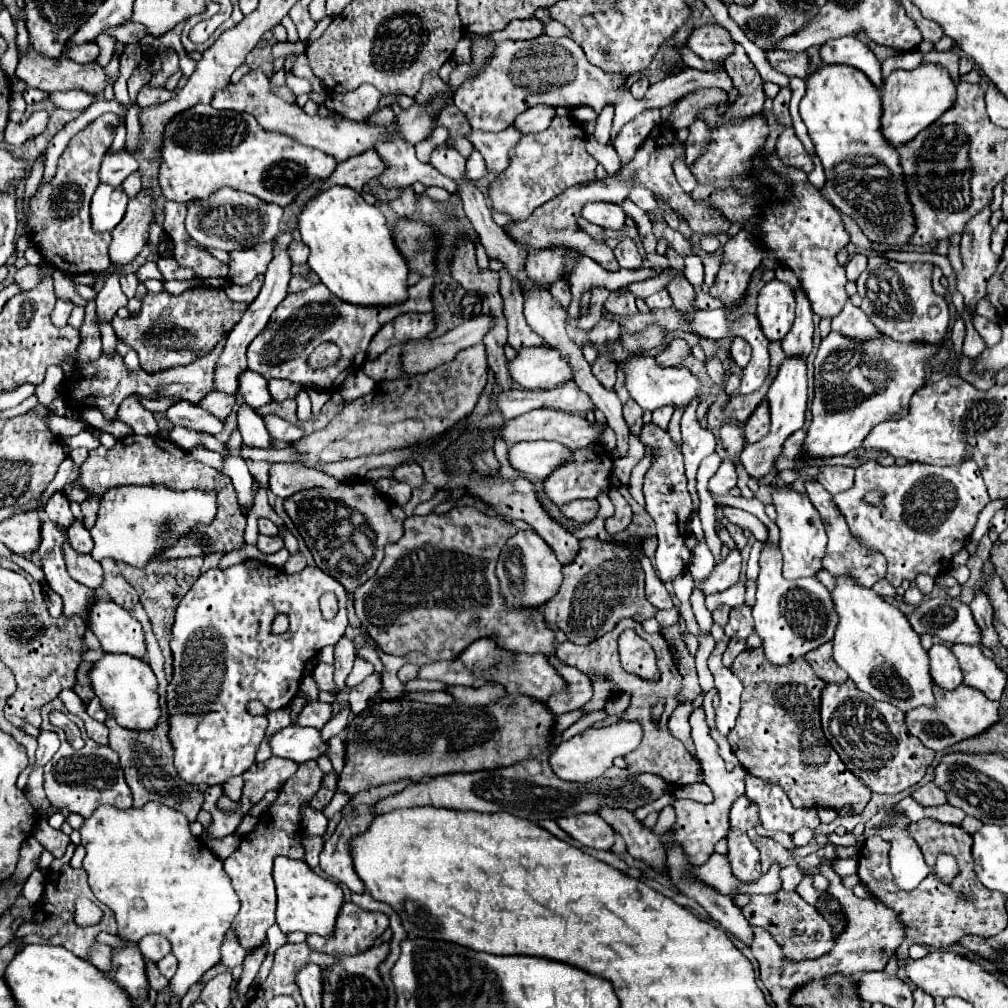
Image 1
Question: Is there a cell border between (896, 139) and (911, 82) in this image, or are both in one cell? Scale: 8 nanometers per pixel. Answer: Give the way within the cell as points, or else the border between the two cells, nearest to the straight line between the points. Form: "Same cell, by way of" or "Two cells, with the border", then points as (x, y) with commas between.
Same cell, by way of (898, 124)

